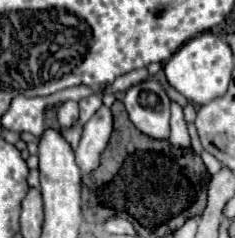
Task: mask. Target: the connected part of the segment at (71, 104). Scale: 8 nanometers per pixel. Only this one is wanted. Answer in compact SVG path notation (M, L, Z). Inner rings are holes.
M65 101L57 113L59 113L59 125L71 127L79 115L79 105L77 105L77 101Z

